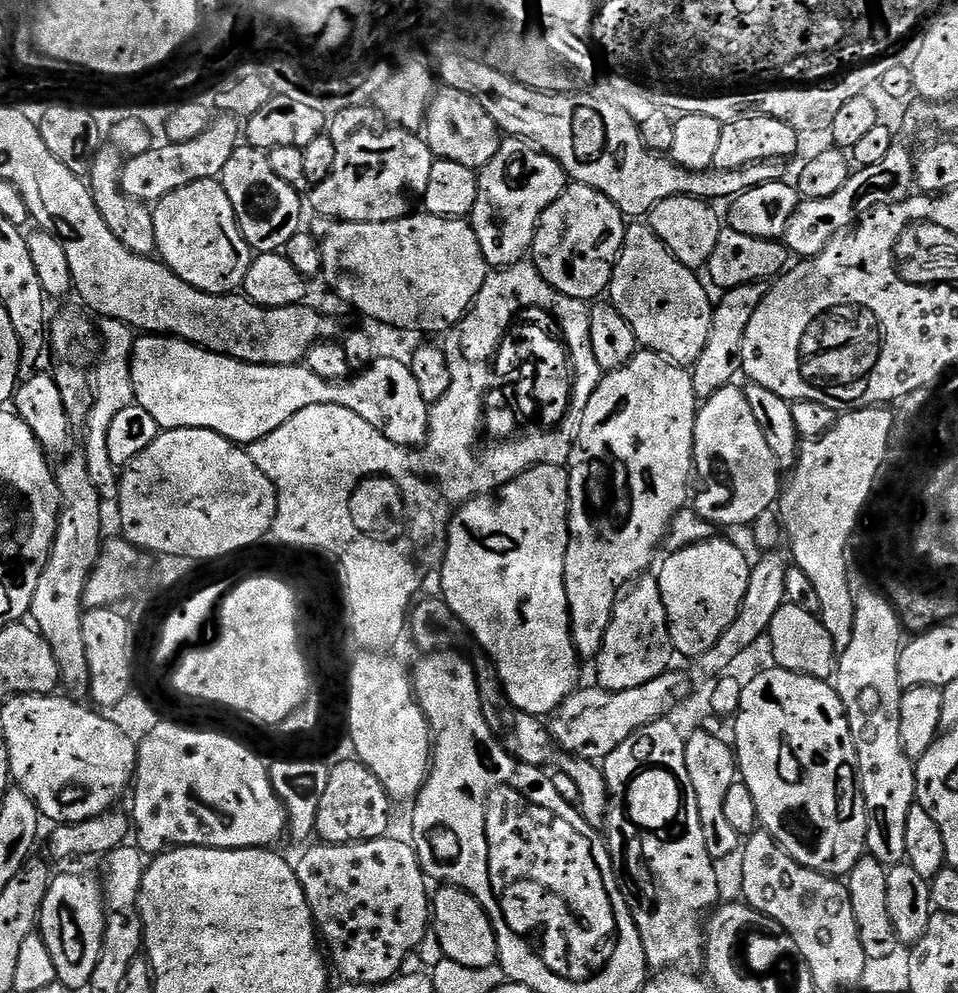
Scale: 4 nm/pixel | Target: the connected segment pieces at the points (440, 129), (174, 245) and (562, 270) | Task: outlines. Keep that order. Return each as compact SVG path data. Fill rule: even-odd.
M441 87L437 91L428 118L424 122L423 135L428 141L428 148L433 157L459 162L462 166L470 166L477 170L484 168L498 154L502 133L500 127L470 98L470 94L462 94L462 90Z
M219 179L190 182L190 186L182 186L182 190L166 194L166 198L155 201L152 217L159 259L171 272L178 274L182 282L215 296L236 294L243 289L246 270L250 270L254 253L238 226L234 206L230 206L230 198L226 198L226 190Z
M569 183L562 195L540 216L530 262L554 290L570 298L595 301L607 293L620 247L624 244L625 227L624 213L606 198L606 194L585 184Z

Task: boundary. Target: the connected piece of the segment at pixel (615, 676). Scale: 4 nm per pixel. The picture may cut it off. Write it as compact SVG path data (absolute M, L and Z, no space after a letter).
M645 574L616 601L612 621L604 631L602 650L594 661L595 683L608 692L641 688L646 686L646 682L664 675L673 667L672 656L674 657L674 649L668 629L666 606L660 593L660 582L655 575Z

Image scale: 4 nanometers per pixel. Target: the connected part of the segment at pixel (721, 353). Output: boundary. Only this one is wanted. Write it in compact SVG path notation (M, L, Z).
M761 282L734 286L721 295L724 297L718 300L712 313L712 329L710 338L706 342L706 350L702 350L698 362L690 368L697 401L709 400L715 392L733 383L737 379L736 375L738 377L741 375L742 338L746 334L746 326L750 326L750 318L754 318L754 310L758 310L768 290L769 285Z

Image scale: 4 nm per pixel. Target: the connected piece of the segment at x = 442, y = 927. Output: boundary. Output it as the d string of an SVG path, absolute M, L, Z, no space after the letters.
M440 886L430 900L430 924L444 951L444 959L462 966L490 966L497 963L498 942L492 919L470 893L461 888Z

